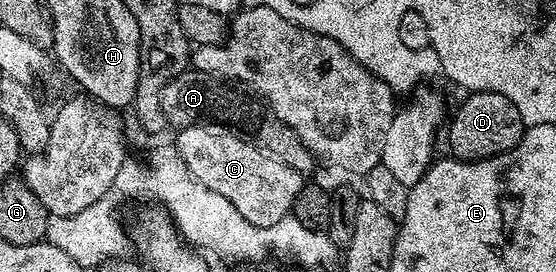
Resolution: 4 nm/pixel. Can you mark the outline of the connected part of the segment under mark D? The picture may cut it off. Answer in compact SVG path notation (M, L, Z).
M475 91L465 96L466 100L458 107L458 112L449 120L450 151L449 154L464 163L475 163L481 159L491 159L513 149L522 140L522 134L528 124L520 117L520 109L500 97L500 93Z

